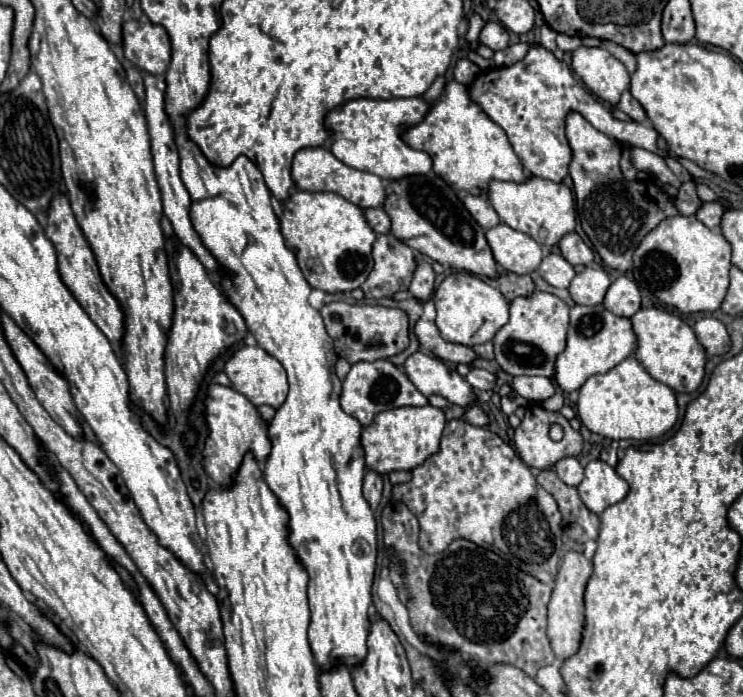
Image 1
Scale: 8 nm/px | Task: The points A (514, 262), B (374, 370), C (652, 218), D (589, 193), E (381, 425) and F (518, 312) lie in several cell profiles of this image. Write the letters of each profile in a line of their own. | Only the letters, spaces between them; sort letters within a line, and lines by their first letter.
A
B
C D
E
F

